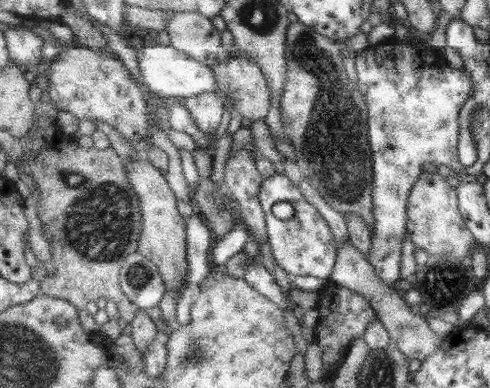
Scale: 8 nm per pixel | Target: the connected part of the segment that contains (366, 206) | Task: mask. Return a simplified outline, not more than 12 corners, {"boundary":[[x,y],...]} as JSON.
{"boundary":[[287,31],[285,134],[373,236],[368,111],[337,41]]}

